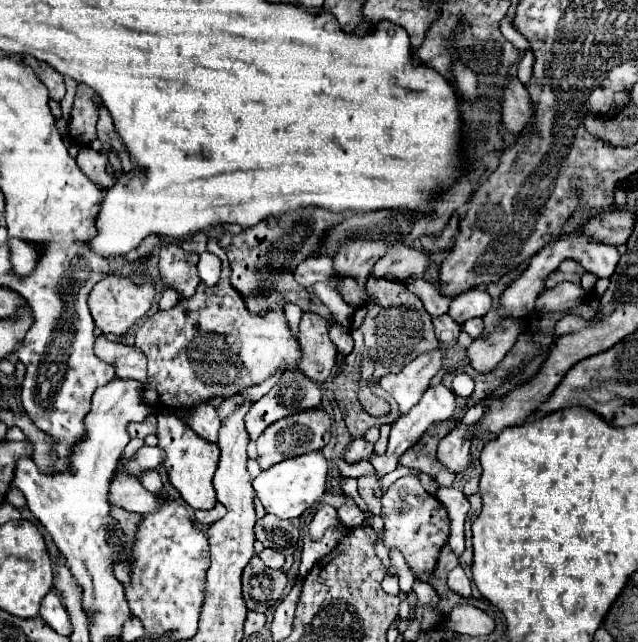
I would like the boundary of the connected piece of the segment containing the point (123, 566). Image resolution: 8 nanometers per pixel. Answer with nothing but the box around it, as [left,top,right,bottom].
[113,560,131,583]

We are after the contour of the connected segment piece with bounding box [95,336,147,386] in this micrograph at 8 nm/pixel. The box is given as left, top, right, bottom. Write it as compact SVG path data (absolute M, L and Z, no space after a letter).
M99 336L95 340L95 354L113 366L119 378L141 380L147 386L147 360L135 346L109 342L105 336Z

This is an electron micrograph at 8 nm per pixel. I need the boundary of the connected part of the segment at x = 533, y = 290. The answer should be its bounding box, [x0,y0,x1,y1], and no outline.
[499,228,619,318]

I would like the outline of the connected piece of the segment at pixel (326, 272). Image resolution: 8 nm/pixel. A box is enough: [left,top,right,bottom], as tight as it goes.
[295,256,337,288]

